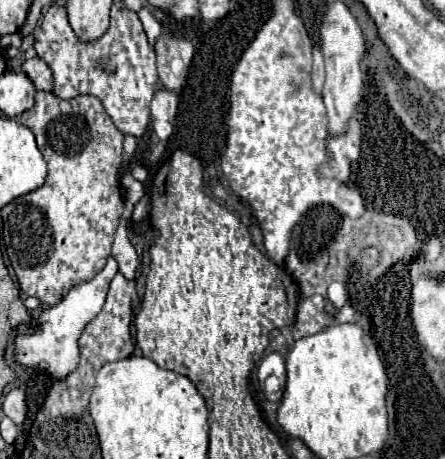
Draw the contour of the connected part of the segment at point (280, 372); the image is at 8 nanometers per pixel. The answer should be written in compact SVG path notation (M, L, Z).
M271 352L267 358L263 358L261 366L259 366L259 382L263 384L267 376L277 376L279 382L281 382L281 388L285 388L285 376L287 376L287 370L285 370L285 358L279 354L279 352Z

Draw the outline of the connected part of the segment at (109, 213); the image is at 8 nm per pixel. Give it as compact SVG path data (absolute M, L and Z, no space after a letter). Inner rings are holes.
M37 92L35 94L35 106L27 112L21 114L21 124L31 128L31 132L35 134L35 140L37 140L37 146L43 154L43 158L47 160L47 166L49 166L49 174L47 174L47 180L41 188L29 192L29 194L23 194L19 198L15 198L13 202L9 202L3 210L1 210L1 216L3 216L3 244L5 244L5 250L7 250L7 256L11 260L11 266L17 274L17 280L19 280L19 288L25 296L35 296L39 298L45 306L55 306L59 304L59 300L63 300L63 296L67 296L67 292L71 288L75 288L75 284L83 284L87 280L91 280L103 266L105 266L105 260L107 256L111 254L111 244L113 244L113 236L115 236L115 230L119 226L119 220L121 220L121 214L123 214L123 198L121 198L121 184L119 184L119 178L121 178L121 148L123 148L123 134L115 128L115 124L111 122L109 114L105 112L103 104L99 98L95 96L77 96L73 100L61 100L57 98L53 92Z

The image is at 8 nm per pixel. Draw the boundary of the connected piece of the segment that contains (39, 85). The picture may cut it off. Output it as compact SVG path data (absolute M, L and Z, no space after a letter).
M31 58L23 62L23 72L31 78L35 90L53 90L51 68L41 58Z

